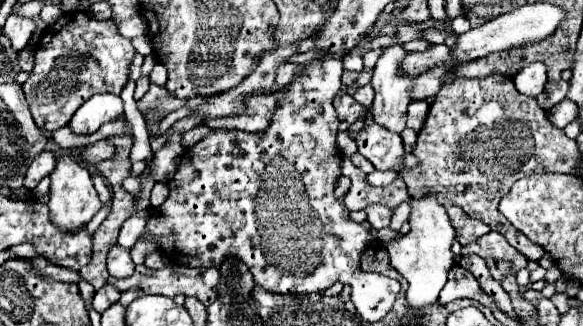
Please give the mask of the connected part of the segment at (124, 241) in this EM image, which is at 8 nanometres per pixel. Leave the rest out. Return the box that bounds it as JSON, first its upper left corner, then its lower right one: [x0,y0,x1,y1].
[118,210,148,248]

